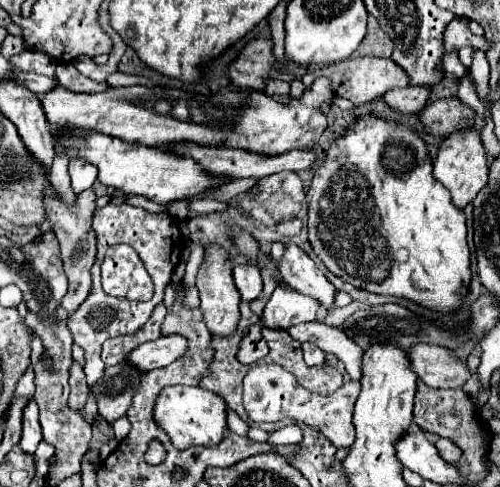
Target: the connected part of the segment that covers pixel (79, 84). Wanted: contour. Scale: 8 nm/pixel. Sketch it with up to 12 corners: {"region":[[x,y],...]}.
{"region":[[57,64],[55,78],[71,92],[105,92],[107,82],[79,74],[73,64]]}

